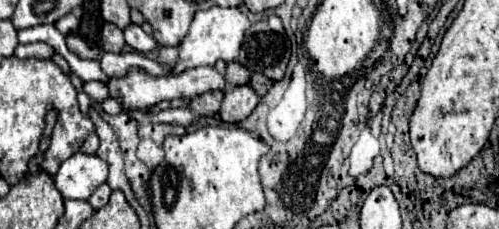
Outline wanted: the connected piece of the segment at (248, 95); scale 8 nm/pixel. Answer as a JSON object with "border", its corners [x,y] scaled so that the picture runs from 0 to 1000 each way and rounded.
{"border":[[[499,371],[463,380],[451,397],[451,432],[439,502],[451,537],[483,537],[507,493],[515,450],[519,450],[519,415]]]}

